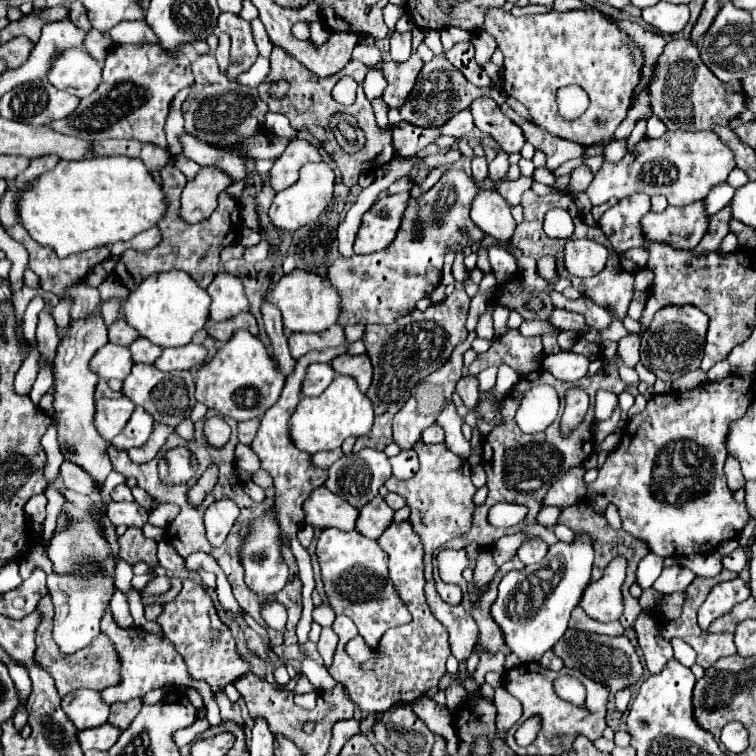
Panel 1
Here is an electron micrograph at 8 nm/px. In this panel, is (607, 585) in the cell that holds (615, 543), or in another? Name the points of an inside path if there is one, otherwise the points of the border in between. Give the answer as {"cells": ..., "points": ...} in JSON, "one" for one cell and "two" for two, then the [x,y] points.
{"cells":"two","points":[[590,582],[598,581],[603,576],[607,565],[610,565],[617,557],[624,557],[627,562],[627,568],[623,587],[621,587],[623,598]]}

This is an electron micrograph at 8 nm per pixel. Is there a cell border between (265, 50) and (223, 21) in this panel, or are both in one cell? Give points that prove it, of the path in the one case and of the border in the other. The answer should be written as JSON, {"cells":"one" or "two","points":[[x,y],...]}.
{"cells":"two","points":[[250,22],[253,37],[258,47],[259,56]]}

